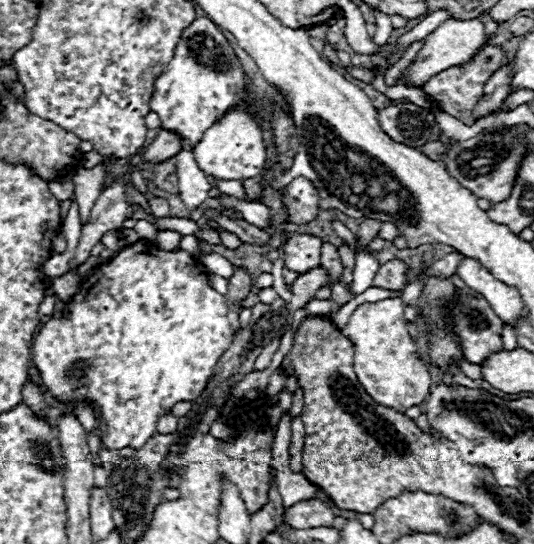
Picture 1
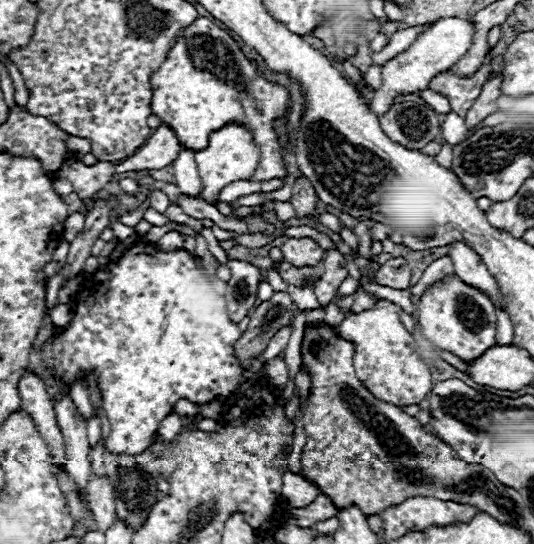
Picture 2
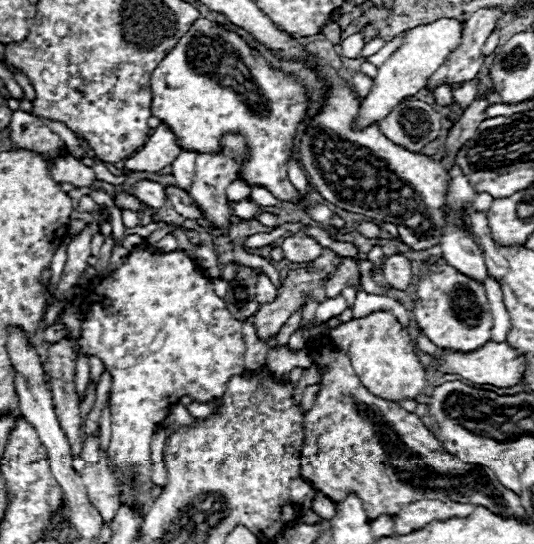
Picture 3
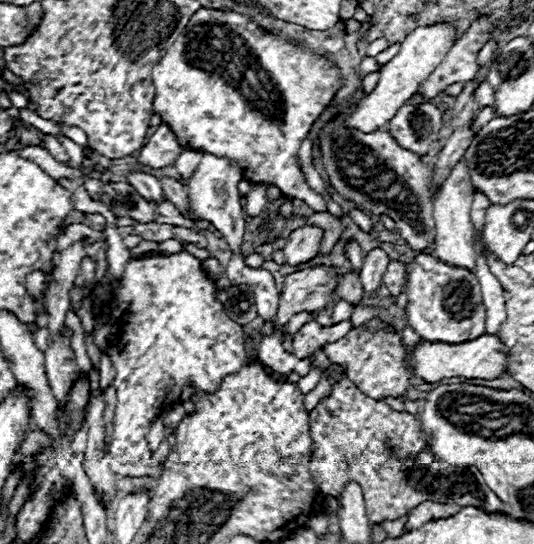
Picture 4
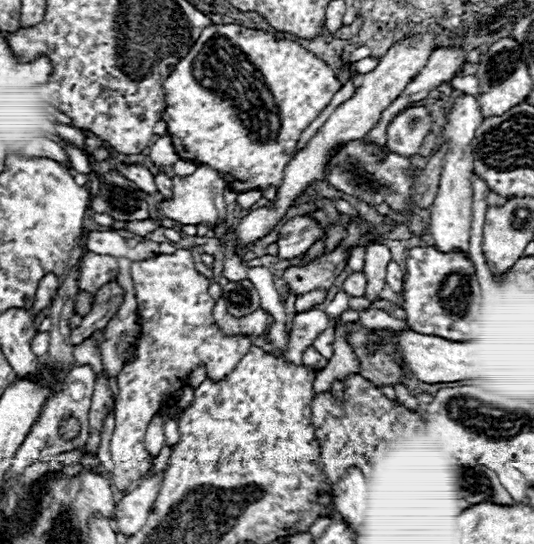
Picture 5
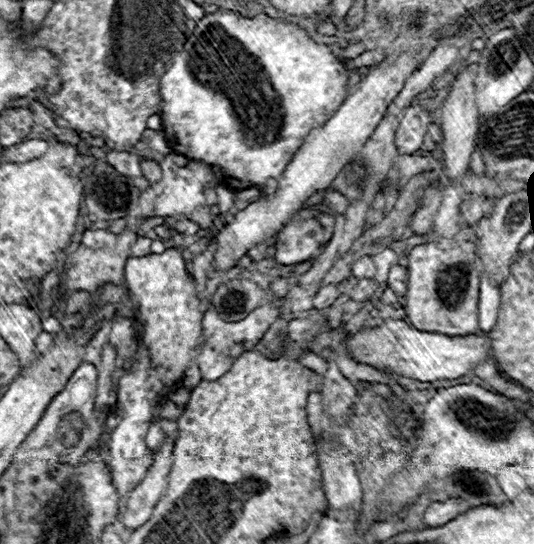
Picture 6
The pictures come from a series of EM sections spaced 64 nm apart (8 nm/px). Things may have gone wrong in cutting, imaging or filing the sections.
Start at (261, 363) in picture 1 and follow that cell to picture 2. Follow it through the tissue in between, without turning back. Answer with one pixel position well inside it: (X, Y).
(273, 349)

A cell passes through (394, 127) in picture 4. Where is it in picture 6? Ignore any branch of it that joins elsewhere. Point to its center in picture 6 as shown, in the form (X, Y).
(410, 137)

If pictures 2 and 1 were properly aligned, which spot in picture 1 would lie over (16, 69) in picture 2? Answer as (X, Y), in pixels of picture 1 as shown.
(16, 69)

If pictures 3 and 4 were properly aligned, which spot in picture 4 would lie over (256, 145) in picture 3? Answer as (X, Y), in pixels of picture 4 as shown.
(264, 138)

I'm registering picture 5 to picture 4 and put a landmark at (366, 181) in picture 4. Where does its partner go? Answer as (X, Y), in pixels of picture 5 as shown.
(357, 181)

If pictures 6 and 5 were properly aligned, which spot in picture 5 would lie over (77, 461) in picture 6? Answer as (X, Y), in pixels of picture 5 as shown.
(77, 463)

